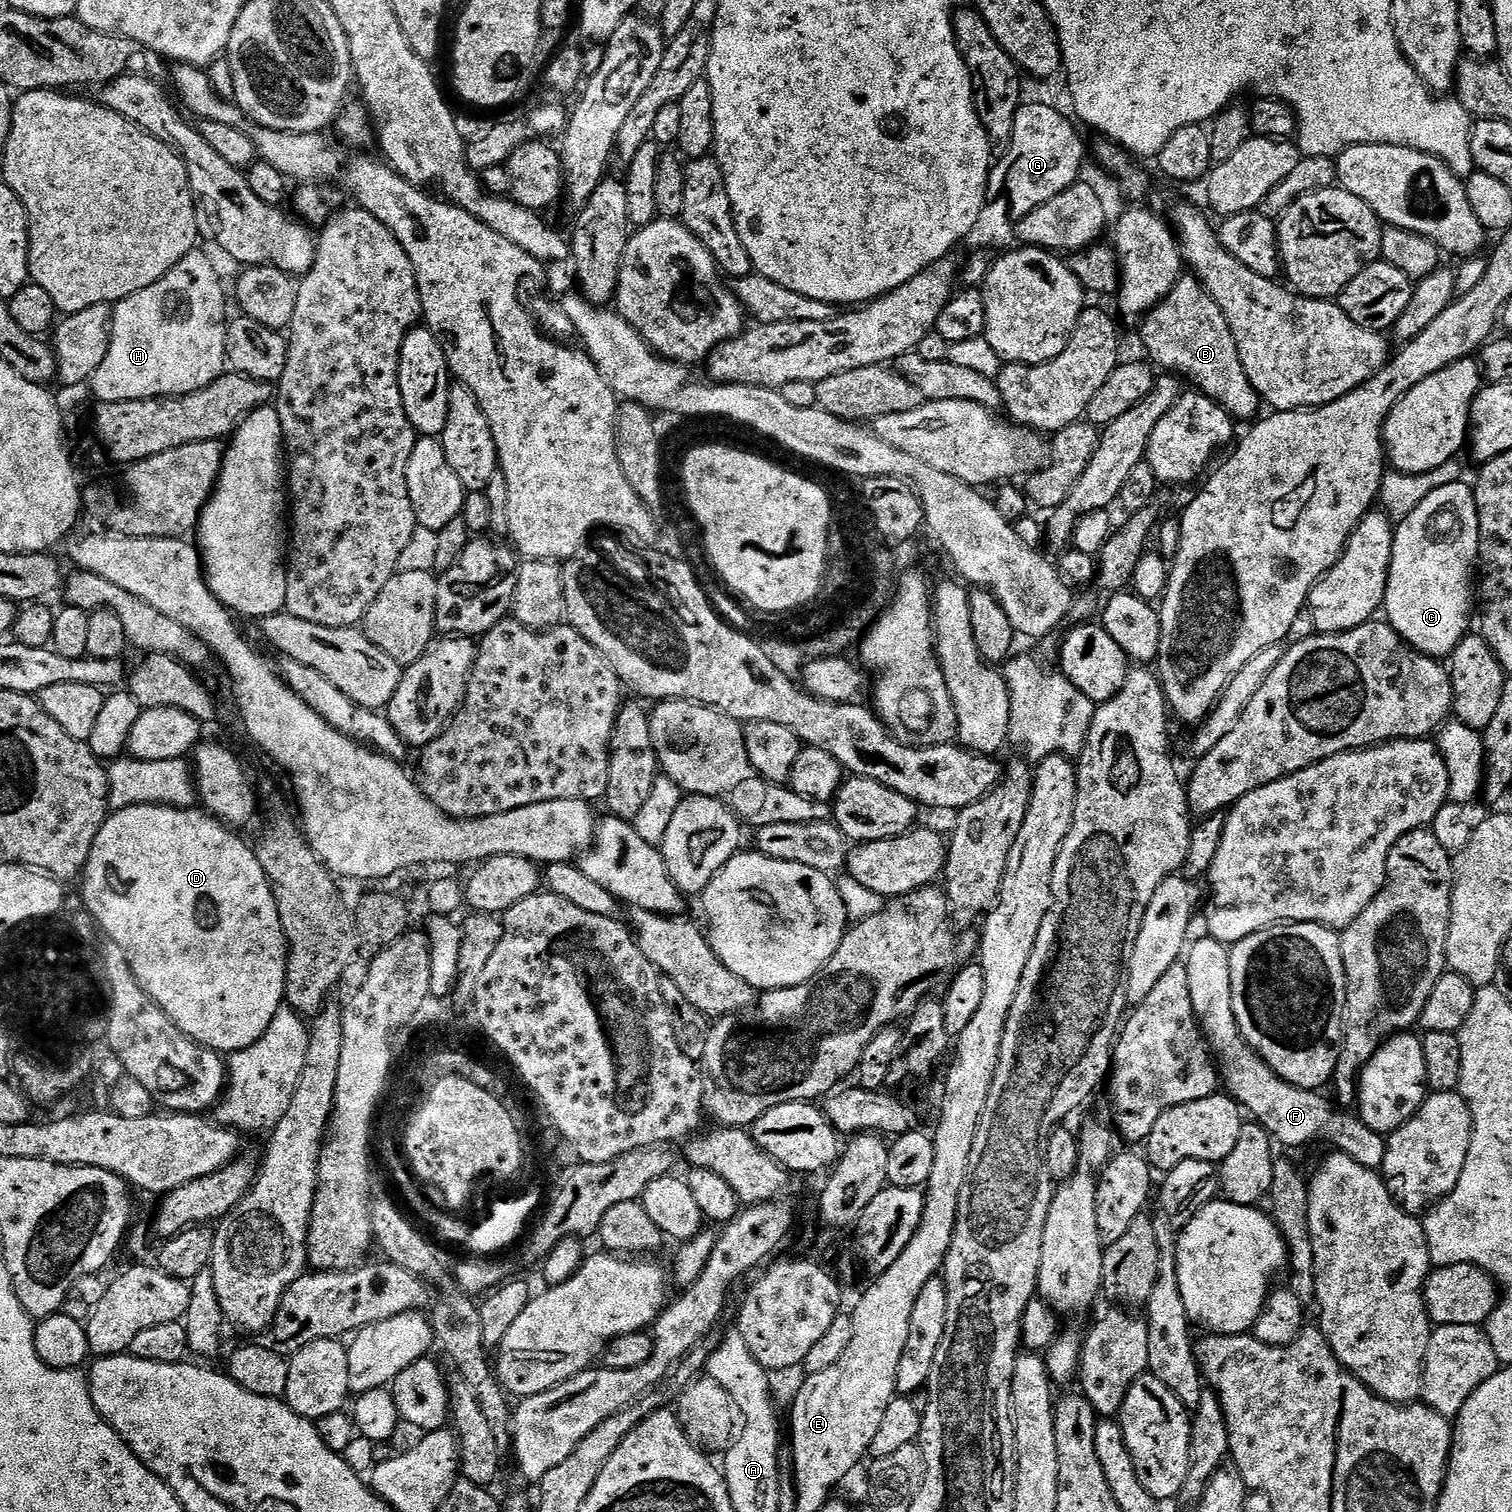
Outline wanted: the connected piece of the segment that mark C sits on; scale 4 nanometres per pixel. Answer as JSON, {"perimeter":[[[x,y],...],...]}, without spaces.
{"perimeter":[[[1457,482],[1447,484],[1446,486],[1438,486],[1438,490],[1434,490],[1430,494],[1426,494],[1426,498],[1422,498],[1422,502],[1418,502],[1418,506],[1414,506],[1414,510],[1405,520],[1399,521],[1395,525],[1394,535],[1392,538],[1392,561],[1388,567],[1388,585],[1386,586],[1386,594],[1384,595],[1384,603],[1382,612],[1387,623],[1398,633],[1410,647],[1416,651],[1426,654],[1427,656],[1435,656],[1437,658],[1451,657],[1452,651],[1458,646],[1458,642],[1462,642],[1462,638],[1469,635],[1468,619],[1474,616],[1474,569],[1477,567],[1480,558],[1480,539],[1478,538],[1478,510],[1476,509],[1476,494],[1471,483]]]}

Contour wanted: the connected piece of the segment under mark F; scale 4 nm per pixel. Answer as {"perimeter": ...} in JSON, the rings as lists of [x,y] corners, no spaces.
{"perimeter":[[[1211,938],[1193,939],[1186,948],[1186,974],[1190,982],[1190,1002],[1205,1041],[1216,1061],[1219,1079],[1231,1096],[1255,1123],[1267,1130],[1277,1145],[1300,1148],[1311,1140],[1329,1140],[1337,1152],[1345,1152],[1361,1166],[1383,1169],[1387,1141],[1381,1133],[1370,1130],[1359,1115],[1331,1108],[1316,1090],[1287,1084],[1246,1042],[1234,1018],[1234,998],[1230,994],[1229,949]]]}

